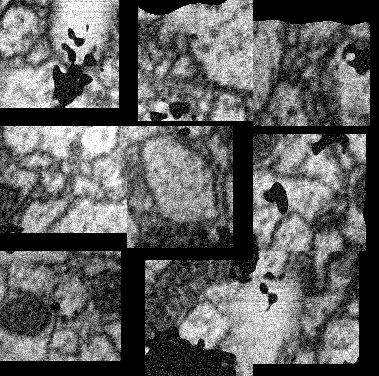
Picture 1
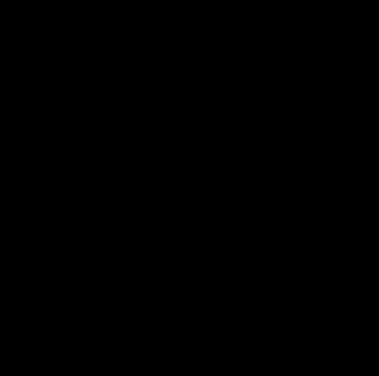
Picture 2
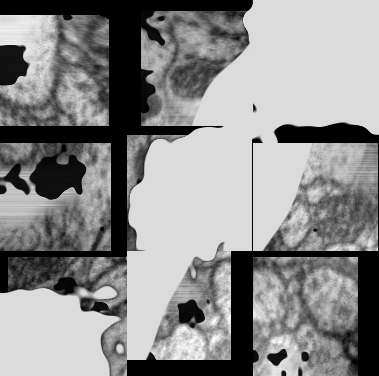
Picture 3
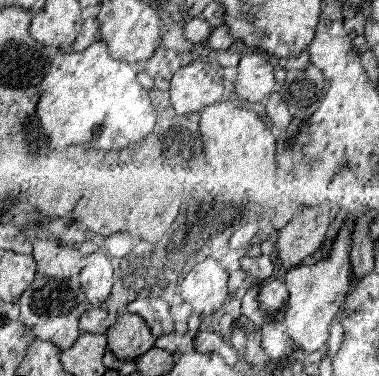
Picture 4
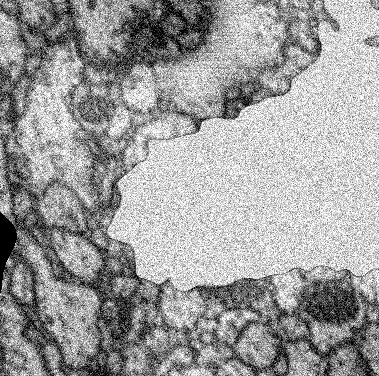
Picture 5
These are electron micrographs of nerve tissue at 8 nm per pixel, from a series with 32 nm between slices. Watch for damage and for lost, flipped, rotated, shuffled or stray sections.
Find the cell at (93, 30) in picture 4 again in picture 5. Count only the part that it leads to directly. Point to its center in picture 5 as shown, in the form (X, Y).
(301, 33)

